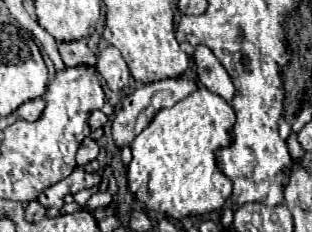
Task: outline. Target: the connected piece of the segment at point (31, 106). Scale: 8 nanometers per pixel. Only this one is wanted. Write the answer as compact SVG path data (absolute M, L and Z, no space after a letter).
M35 98L35 100L29 100L25 102L17 112L23 120L27 122L35 122L41 114L43 114L43 108L45 108L45 100L43 98Z

